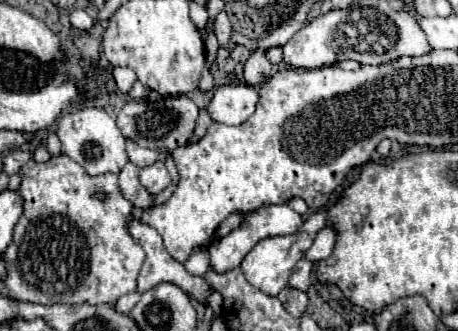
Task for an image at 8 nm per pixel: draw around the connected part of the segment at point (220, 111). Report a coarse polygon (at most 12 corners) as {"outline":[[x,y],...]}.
{"outline":[[242,82],[216,88],[212,120],[238,126],[254,114],[260,92]]}

